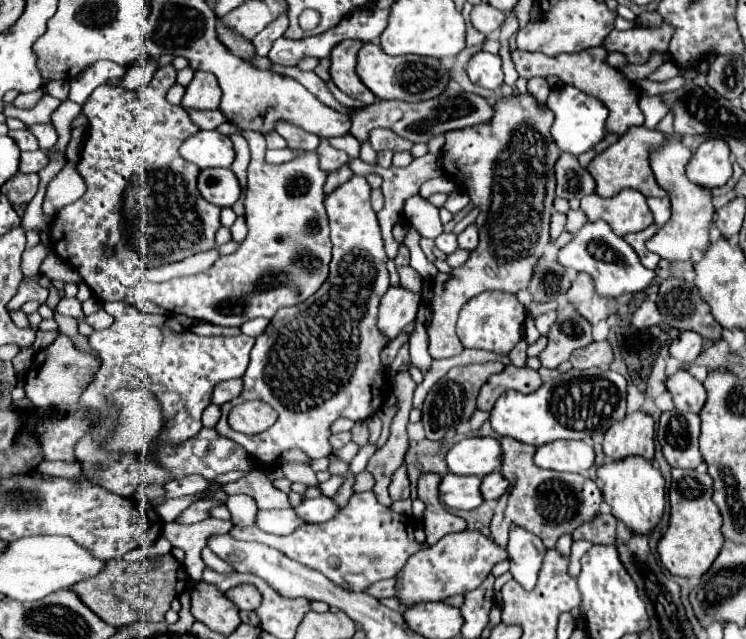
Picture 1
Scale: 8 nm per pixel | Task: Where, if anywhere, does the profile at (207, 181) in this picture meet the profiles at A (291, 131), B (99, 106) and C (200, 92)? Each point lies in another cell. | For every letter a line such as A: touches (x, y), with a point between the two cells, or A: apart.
A: apart
B: touches (201, 195)
C: apart

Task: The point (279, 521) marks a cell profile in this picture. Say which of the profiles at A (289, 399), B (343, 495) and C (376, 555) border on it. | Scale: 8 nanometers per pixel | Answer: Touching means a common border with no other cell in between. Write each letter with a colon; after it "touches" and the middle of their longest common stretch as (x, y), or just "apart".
A: apart
B: apart
C: touches (275, 533)

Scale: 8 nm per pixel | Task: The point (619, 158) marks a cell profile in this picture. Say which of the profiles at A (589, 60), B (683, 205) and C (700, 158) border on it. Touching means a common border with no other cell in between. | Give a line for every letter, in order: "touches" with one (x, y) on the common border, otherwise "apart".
A: touches (629, 127)
B: touches (652, 170)
C: apart

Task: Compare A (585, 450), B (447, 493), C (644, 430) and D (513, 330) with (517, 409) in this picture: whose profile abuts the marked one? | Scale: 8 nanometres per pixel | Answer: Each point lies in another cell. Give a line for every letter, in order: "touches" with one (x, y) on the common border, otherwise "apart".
A: touches (563, 439)
B: apart
C: touches (613, 422)
D: apart

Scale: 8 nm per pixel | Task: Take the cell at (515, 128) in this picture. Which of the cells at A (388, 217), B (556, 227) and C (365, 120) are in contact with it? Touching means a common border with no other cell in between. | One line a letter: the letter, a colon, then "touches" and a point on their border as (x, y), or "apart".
A: touches (442, 163)
B: touches (549, 226)
C: touches (474, 124)

